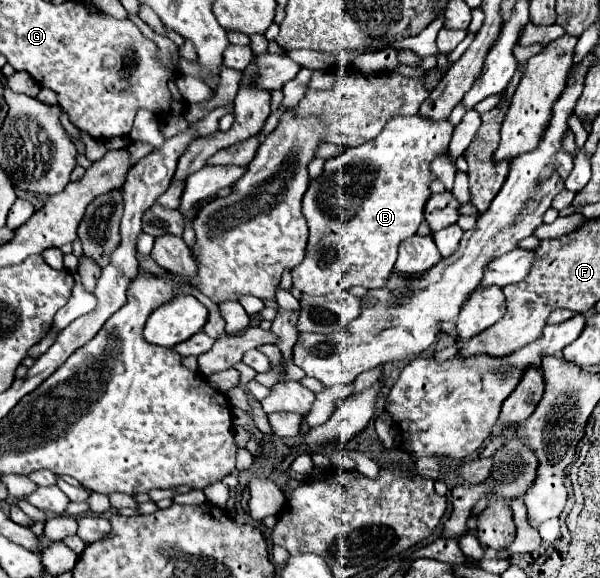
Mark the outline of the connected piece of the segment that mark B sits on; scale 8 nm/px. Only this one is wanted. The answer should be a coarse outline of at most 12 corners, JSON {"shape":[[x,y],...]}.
{"shape":[[394,114],[326,160],[292,286],[384,288],[454,126]]}

